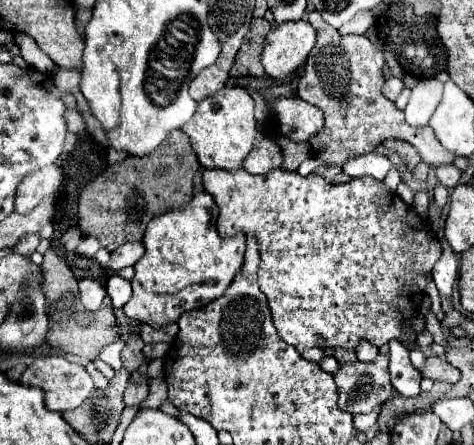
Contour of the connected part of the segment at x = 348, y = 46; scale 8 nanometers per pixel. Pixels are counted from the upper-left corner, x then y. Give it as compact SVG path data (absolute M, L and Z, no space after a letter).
M318 10L308 14L308 22L316 30L316 46L312 48L312 54L308 54L304 74L298 84L298 96L324 112L324 130L308 140L324 164L342 166L346 158L368 154L390 138L410 142L420 152L420 158L430 166L454 162L456 156L442 148L430 126L410 126L404 120L404 112L380 92L384 84L384 54L366 36L338 34L336 28L324 22Z

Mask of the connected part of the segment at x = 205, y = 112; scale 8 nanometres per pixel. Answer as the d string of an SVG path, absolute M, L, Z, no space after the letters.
M222 88L218 94L202 100L192 120L182 126L182 130L190 136L192 148L204 168L224 168L236 172L242 168L244 158L254 146L258 124L254 118L254 100L244 88Z

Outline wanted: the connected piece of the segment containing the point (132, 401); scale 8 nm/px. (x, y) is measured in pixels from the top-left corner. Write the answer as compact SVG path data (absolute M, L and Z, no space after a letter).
M128 382L128 388L124 392L124 404L126 406L140 406L146 396L148 396L146 382Z

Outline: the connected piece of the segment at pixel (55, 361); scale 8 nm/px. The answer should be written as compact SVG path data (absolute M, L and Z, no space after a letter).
M38 356L20 376L20 384L26 384L26 386L38 386L44 390L44 402L46 402L46 408L48 410L54 410L54 412L66 412L66 410L74 410L78 408L88 396L90 392L94 390L94 384L92 384L92 378L90 374L84 370L82 364L76 364L76 362L70 362L68 358L64 356Z

